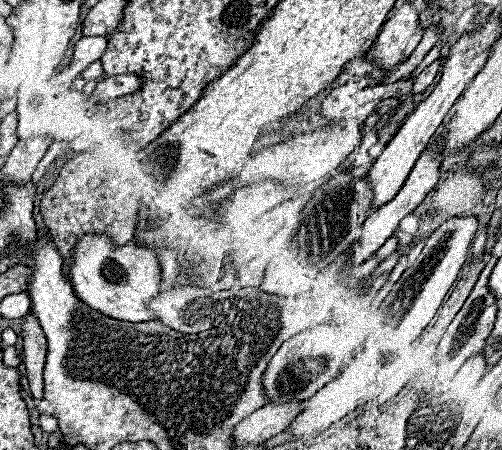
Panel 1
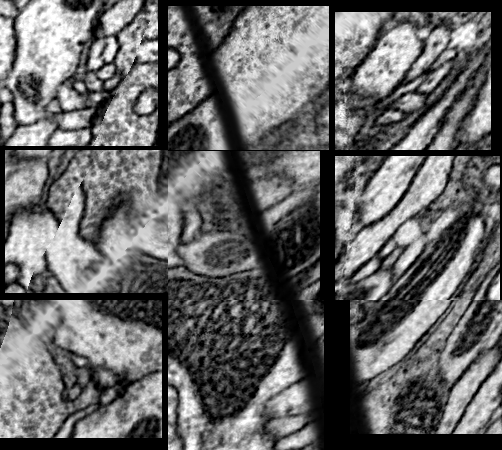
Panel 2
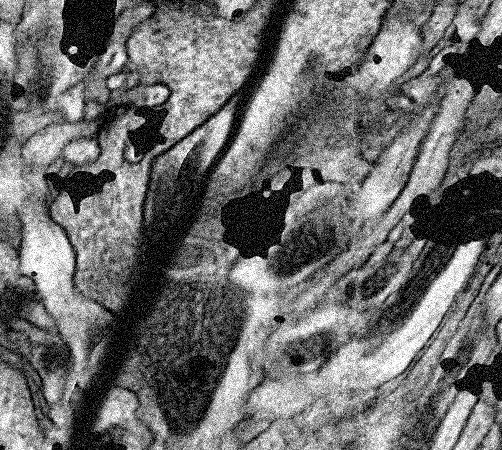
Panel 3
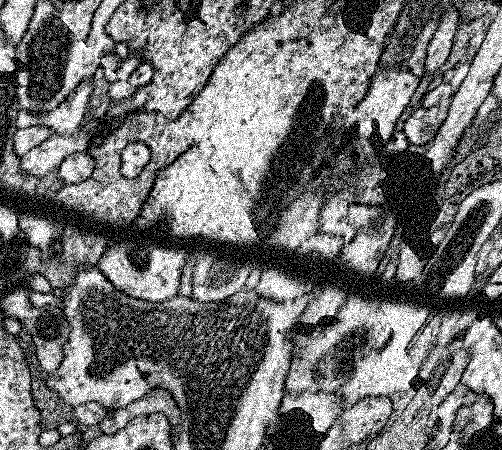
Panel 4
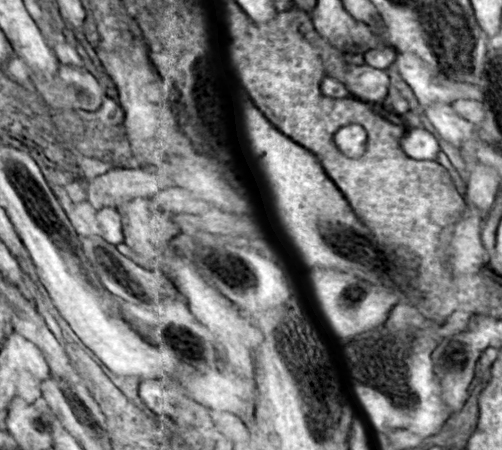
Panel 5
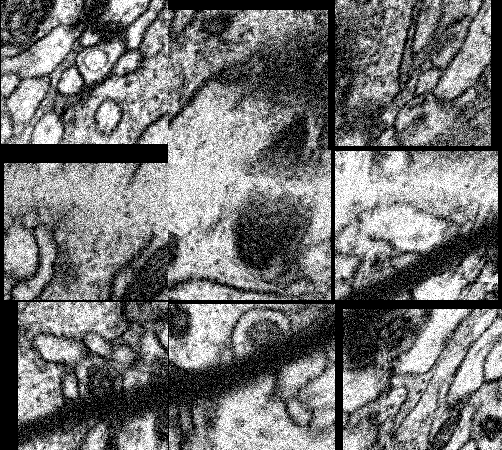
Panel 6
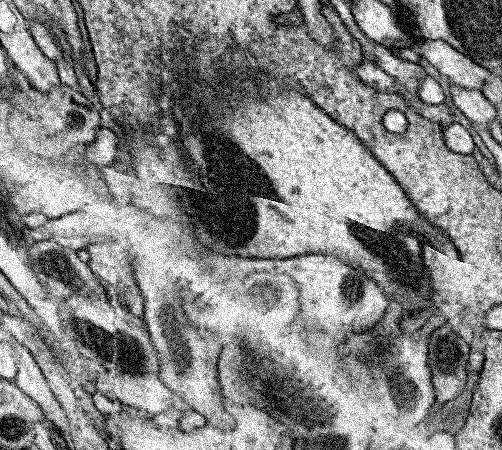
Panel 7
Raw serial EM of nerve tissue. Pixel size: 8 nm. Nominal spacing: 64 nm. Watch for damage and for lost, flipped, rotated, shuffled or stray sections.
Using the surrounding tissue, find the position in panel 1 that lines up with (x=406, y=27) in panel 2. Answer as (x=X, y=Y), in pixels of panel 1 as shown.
(x=409, y=14)

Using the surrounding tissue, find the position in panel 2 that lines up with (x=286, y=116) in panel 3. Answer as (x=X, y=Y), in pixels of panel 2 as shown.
(x=278, y=127)

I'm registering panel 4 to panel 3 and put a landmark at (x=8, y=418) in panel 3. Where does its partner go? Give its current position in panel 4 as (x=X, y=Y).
(x=6, y=384)

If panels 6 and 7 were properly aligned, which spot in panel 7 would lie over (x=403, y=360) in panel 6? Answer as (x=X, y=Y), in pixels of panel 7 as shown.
(x=95, y=368)

